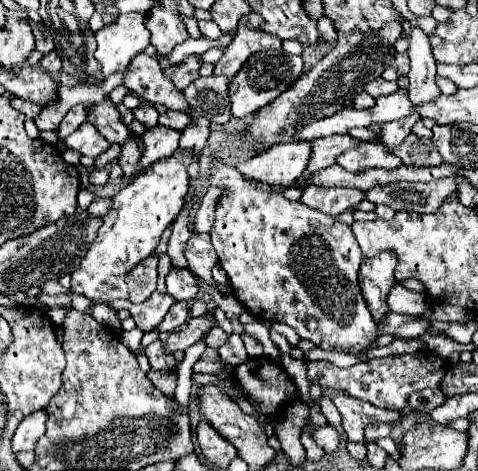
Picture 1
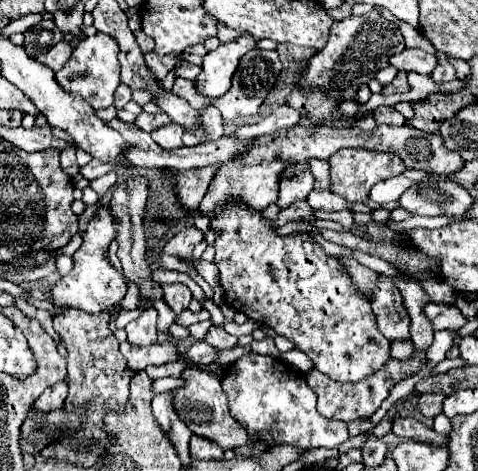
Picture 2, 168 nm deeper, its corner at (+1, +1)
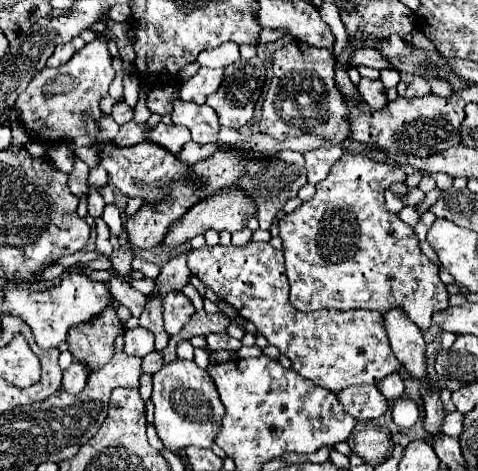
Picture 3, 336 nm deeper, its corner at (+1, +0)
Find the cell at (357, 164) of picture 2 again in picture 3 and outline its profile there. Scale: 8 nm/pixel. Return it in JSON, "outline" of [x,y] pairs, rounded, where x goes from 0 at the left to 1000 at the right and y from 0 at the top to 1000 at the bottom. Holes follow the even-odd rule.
{"outline":[[[718,327],[697,352],[688,374],[663,391],[663,408],[646,429],[634,429],[613,454],[600,454],[596,463],[584,467],[584,501],[592,505],[592,539],[596,539],[596,573],[600,573],[600,590],[609,603],[609,645],[630,658],[630,662],[646,662],[646,658],[676,658],[676,654],[701,654],[701,658],[734,658],[734,654],[764,654],[764,658],[789,658],[789,662],[805,662],[814,650],[839,650],[847,658],[847,667],[889,705],[902,692],[902,667],[914,658],[935,654],[935,616],[931,603],[918,594],[914,582],[914,565],[877,531],[877,510],[864,493],[860,480],[843,476],[831,454],[814,450],[805,442],[805,425],[801,425],[801,408],[805,399],[814,399],[822,386],[843,386],[847,382],[847,365],[835,352],[818,352],[805,344],[785,344],[768,331],[738,331],[738,327]]]}

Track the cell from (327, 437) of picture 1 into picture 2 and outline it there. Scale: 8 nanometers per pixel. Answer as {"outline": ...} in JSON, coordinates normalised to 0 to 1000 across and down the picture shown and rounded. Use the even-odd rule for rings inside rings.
{"outline":[[[538,749],[508,754],[467,792],[462,822],[475,839],[483,885],[521,919],[517,945],[554,941],[559,949],[613,945],[630,953],[692,953],[730,932],[726,898],[667,881],[659,864],[659,830],[642,817],[638,800],[579,758],[554,758]]]}

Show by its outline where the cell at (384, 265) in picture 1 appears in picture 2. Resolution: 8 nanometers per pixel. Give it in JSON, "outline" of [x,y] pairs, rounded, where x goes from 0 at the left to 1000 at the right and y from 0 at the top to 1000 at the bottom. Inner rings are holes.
{"outline":[[[797,588],[789,597],[780,614],[776,652],[789,669],[789,694],[801,715],[810,715],[814,724],[860,720],[860,677],[851,669],[851,656],[843,652],[839,622],[826,614],[814,588]]]}

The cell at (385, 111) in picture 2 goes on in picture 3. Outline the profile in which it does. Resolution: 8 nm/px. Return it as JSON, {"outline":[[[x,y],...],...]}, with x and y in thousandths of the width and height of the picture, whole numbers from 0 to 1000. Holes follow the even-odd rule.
{"outline":[[[755,166],[755,174],[747,178],[747,191],[755,195],[759,212],[772,221],[776,234],[805,234],[814,212],[805,204],[805,187],[797,178],[797,170],[764,170]]]}

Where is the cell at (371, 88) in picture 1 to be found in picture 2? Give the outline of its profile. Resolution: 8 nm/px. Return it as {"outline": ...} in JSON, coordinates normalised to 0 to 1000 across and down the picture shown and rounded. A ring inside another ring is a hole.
{"outline":[[[835,151],[831,163],[801,185],[801,202],[818,202],[818,197],[851,197],[860,185],[851,176],[851,155],[847,151]]]}

